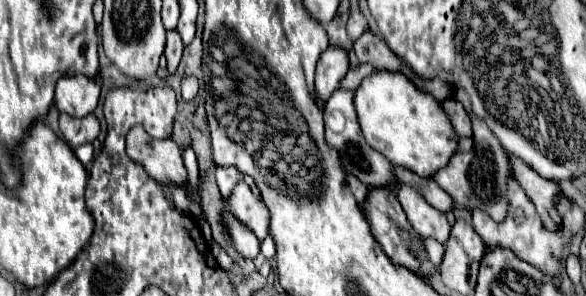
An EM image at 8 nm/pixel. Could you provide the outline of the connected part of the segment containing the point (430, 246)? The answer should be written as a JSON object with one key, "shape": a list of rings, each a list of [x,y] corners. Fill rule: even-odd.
{"shape":[[[425,238],[423,244],[425,244],[427,256],[431,258],[431,262],[433,262],[435,266],[439,266],[439,262],[441,262],[441,258],[443,258],[443,250],[445,250],[445,246],[443,246],[441,242],[433,240],[433,238]]]}

